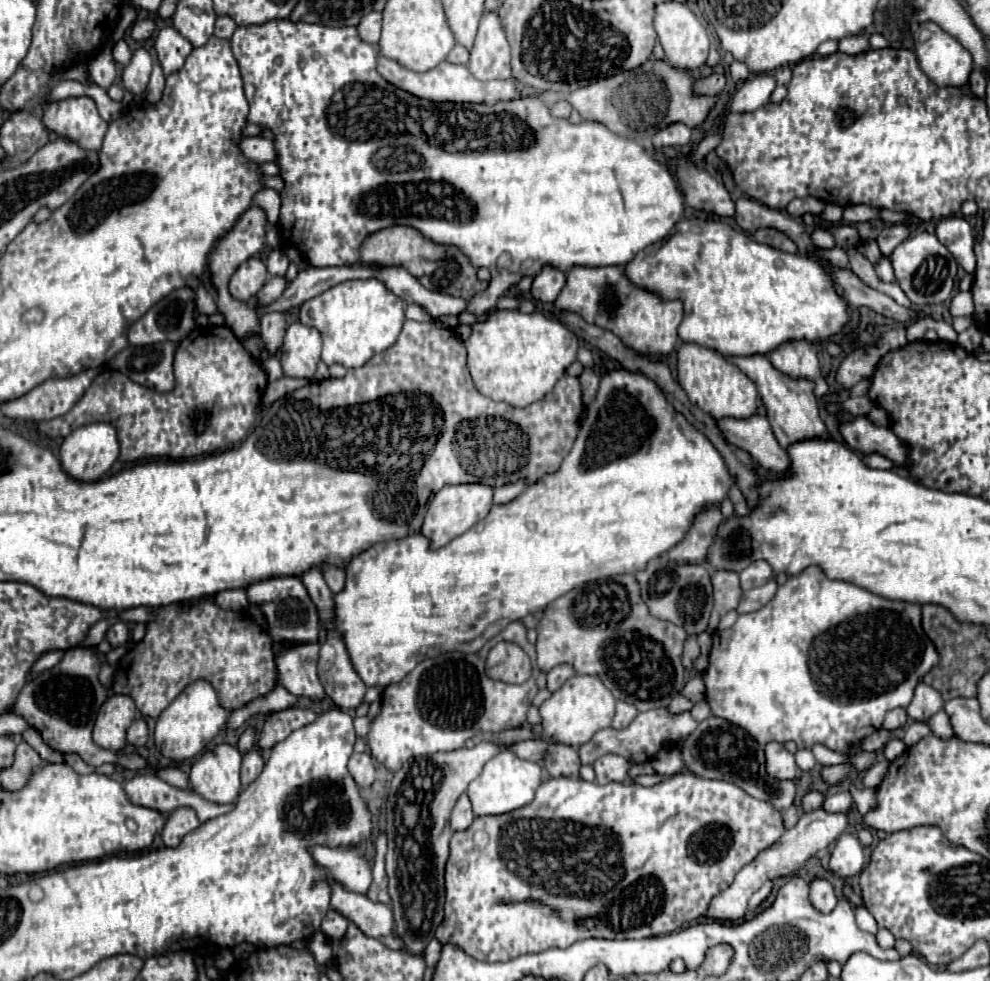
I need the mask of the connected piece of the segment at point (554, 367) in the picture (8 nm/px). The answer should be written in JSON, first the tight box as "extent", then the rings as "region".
{"extent":[465,311,579,407],"region":[[[495,311],[485,323],[475,323],[471,337],[465,341],[467,347],[467,365],[473,377],[475,387],[491,397],[493,401],[505,401],[513,407],[527,407],[543,399],[555,383],[563,377],[565,369],[575,361],[579,339],[559,321],[545,317],[543,313],[521,313],[521,311]]]}

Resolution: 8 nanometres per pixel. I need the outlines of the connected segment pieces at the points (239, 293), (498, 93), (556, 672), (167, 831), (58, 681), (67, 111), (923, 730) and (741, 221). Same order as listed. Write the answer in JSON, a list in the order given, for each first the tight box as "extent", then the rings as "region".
[{"extent":[229,257,267,301],"region":[[[251,257],[233,273],[229,281],[229,293],[239,301],[249,301],[267,281],[267,269],[259,257]]]},{"extent":[377,57,521,105],"region":[[[379,57],[377,63],[377,71],[381,71],[381,75],[385,79],[389,79],[389,83],[393,83],[395,87],[401,87],[403,91],[409,91],[411,95],[417,95],[421,99],[429,99],[429,101],[453,101],[453,103],[485,103],[485,105],[495,105],[499,101],[513,101],[521,97],[519,87],[515,85],[513,79],[497,79],[497,81],[479,81],[475,79],[467,65],[455,65],[449,61],[441,61],[437,67],[425,71],[425,73],[417,73],[411,69],[405,69],[403,65],[399,65],[393,59],[387,57]]]},{"extent":[547,665,575,693],"region":[[[557,665],[555,669],[551,669],[549,673],[547,673],[547,689],[553,693],[553,691],[557,691],[569,677],[573,677],[575,675],[575,671],[573,671],[573,667],[569,667],[569,665]]]},{"extent":[161,807,199,847],"region":[[[177,807],[167,815],[167,821],[161,829],[161,839],[167,847],[177,847],[181,839],[199,827],[199,819],[191,807]]]},{"extent":[13,647,145,771],"region":[[[73,647],[63,653],[61,661],[53,669],[41,673],[35,681],[27,681],[27,685],[21,689],[21,693],[17,697],[13,713],[21,715],[31,727],[35,727],[41,733],[43,741],[51,749],[55,749],[63,755],[77,753],[89,765],[119,763],[125,769],[137,771],[137,769],[145,767],[143,757],[123,755],[123,753],[113,753],[113,751],[101,749],[91,739],[91,729],[93,729],[97,711],[107,699],[107,689],[97,679],[101,661],[99,661],[97,653],[91,649],[93,647]]]},{"extent":[43,97,107,151],"region":[[[73,97],[49,103],[43,109],[45,125],[61,137],[79,143],[83,149],[99,151],[107,133],[107,121],[99,115],[91,97]]]},{"extent":[903,723,929,741],"region":[[[911,723],[907,727],[907,733],[903,737],[903,741],[921,741],[925,735],[929,735],[929,727],[923,723]]]},{"extent":[735,197,815,255],"region":[[[741,197],[735,201],[735,221],[747,233],[755,233],[761,227],[773,227],[783,231],[799,245],[801,255],[807,255],[809,251],[815,249],[815,245],[809,239],[809,233],[805,233],[805,229],[795,219],[791,219],[783,211],[769,209],[763,203],[757,203],[755,199]]]}]

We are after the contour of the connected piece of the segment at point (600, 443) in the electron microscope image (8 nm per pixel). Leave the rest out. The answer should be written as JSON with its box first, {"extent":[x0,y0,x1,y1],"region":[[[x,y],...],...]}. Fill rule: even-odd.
{"extent":[333,371,735,687],"region":[[[611,371],[601,377],[601,385],[597,391],[597,397],[587,407],[587,419],[577,435],[577,441],[571,449],[571,453],[563,459],[561,467],[555,473],[543,475],[537,483],[529,485],[519,497],[515,497],[509,503],[493,505],[489,515],[481,519],[477,525],[473,525],[467,533],[453,539],[449,545],[441,549],[431,549],[429,539],[421,533],[407,535],[403,539],[393,539],[387,543],[375,543],[363,553],[355,555],[349,565],[345,567],[345,585],[339,593],[333,595],[333,611],[335,611],[335,629],[343,637],[343,643],[347,647],[349,659],[357,671],[357,675],[363,679],[367,687],[387,687],[391,683],[399,683],[415,665],[417,665],[417,653],[419,661],[429,659],[433,655],[445,653],[445,651],[461,651],[461,653],[477,653],[491,637],[495,637],[509,621],[519,621],[525,615],[533,611],[543,611],[553,599],[569,593],[573,587],[583,586],[590,582],[603,578],[611,578],[621,573],[637,573],[647,567],[649,559],[663,555],[685,535],[685,527],[689,527],[689,515],[697,511],[697,507],[705,507],[705,503],[719,503],[727,497],[731,485],[735,479],[729,475],[729,469],[719,455],[719,451],[713,447],[713,443],[695,429],[681,413],[677,413],[665,399],[665,395],[657,389],[657,385],[639,373],[629,371]]]}

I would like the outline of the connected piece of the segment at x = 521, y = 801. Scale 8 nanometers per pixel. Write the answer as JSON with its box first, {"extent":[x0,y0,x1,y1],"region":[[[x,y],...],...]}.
{"extent":[467,751,543,815],"region":[[[503,751],[495,755],[485,765],[485,771],[467,789],[469,801],[473,805],[473,813],[475,815],[501,815],[501,813],[515,811],[523,807],[525,803],[531,803],[541,783],[541,777],[543,777],[543,769],[533,761],[519,759],[511,751]]]}

